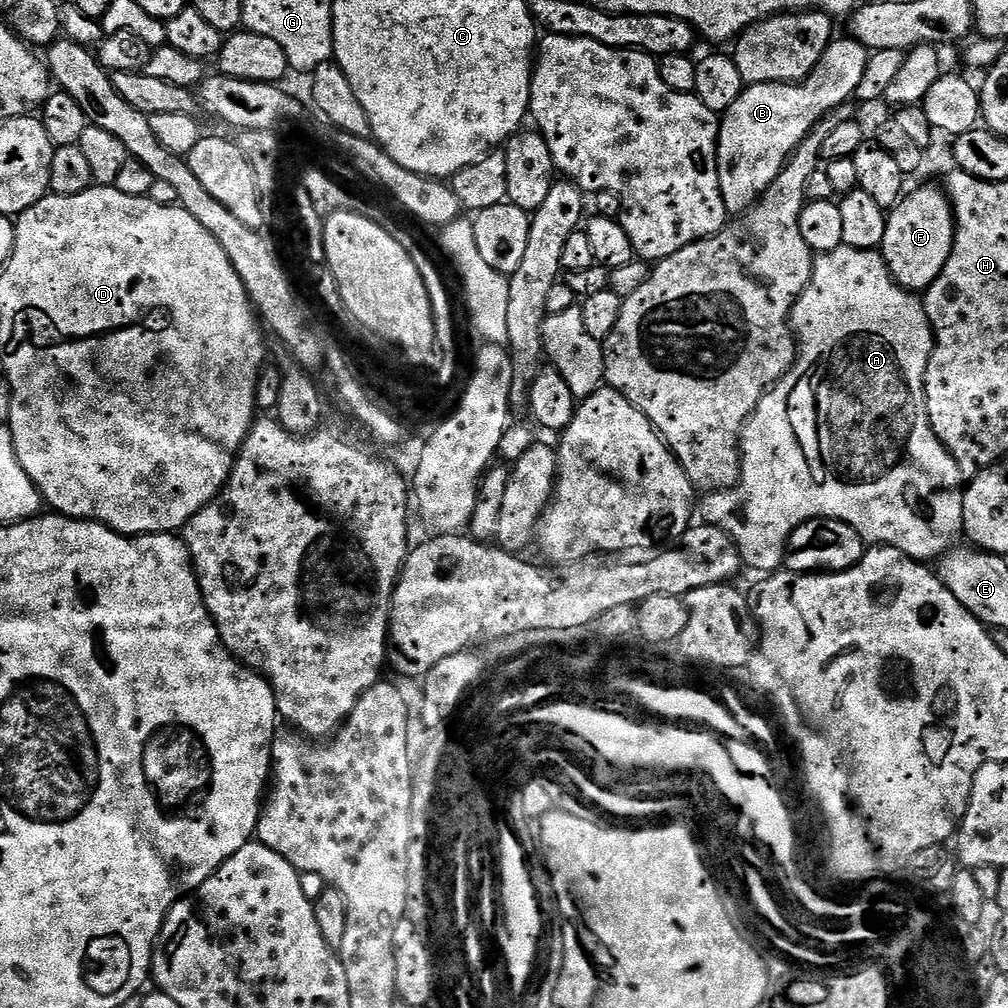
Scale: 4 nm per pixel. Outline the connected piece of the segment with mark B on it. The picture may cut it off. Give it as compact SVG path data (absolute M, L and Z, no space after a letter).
M851 38L833 39L818 66L798 84L749 84L720 123L716 161L719 188L731 217L744 215L764 195L813 128L855 97L866 74L869 51Z

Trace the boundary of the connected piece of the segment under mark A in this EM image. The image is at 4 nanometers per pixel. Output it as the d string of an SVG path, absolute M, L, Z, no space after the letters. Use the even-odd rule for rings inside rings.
M839 248L833 252L826 252L815 257L812 266L812 282L804 287L804 293L797 298L796 304L792 308L791 326L793 333L798 341L798 355L796 363L792 365L792 369L779 380L775 388L770 388L764 397L758 402L758 406L752 412L752 417L748 419L747 424L744 425L744 435L740 437L740 481L732 488L728 488L724 492L710 492L703 497L704 501L699 501L698 516L700 516L705 525L710 528L717 528L725 532L729 538L734 542L734 546L740 552L740 559L745 565L748 564L756 572L764 572L760 574L775 574L781 571L782 565L786 560L786 553L788 550L788 539L791 538L793 530L798 526L802 526L811 520L841 520L846 522L851 528L863 538L865 545L868 546L891 546L902 550L914 560L921 562L932 562L937 558L943 557L944 553L949 551L957 543L956 539L961 539L964 531L964 488L962 487L962 473L960 468L954 462L954 458L942 446L942 442L934 434L934 430L930 426L930 418L926 410L926 390L924 389L924 379L926 378L926 366L932 357L932 346L934 337L932 335L932 327L928 321L928 315L924 309L924 301L919 295L913 294L900 287L899 284L893 280L891 274L888 273L888 267L884 261L883 255L869 254L867 252L857 252L855 248Z

